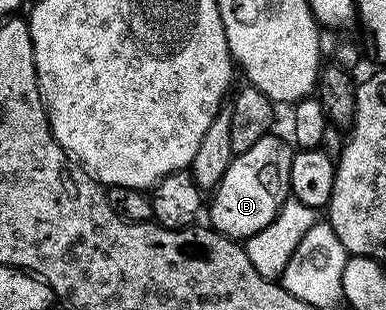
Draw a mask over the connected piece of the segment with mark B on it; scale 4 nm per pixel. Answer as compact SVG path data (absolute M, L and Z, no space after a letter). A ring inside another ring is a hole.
M268 134L261 138L261 142L249 146L249 150L236 154L229 170L225 170L221 182L213 189L215 197L209 200L210 227L230 236L232 240L246 242L259 230L264 230L265 226L273 222L289 197L289 166L293 148L290 143L287 145L281 137L275 135Z

